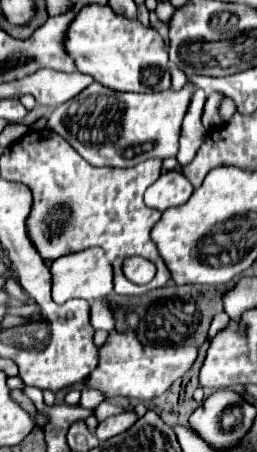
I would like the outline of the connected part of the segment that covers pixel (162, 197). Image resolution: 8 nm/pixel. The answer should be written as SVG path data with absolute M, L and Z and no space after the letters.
M165 171L147 191L145 203L157 211L165 211L169 207L183 205L193 193L193 185L183 173Z

